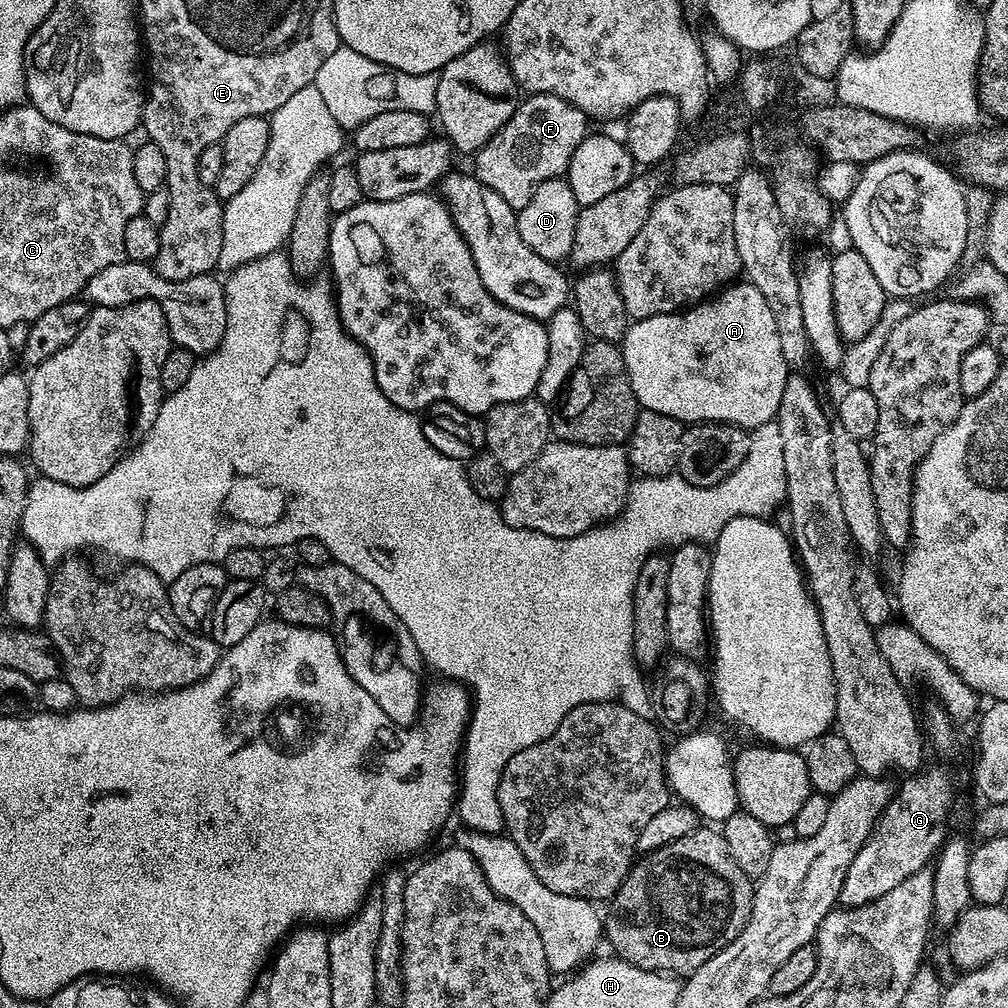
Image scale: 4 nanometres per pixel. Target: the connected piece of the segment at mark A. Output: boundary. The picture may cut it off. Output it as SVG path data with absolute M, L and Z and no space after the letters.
M747 282L733 283L731 286L715 293L711 298L701 300L700 303L693 304L692 307L679 312L663 312L650 318L632 320L622 341L622 351L628 377L630 378L630 386L634 390L636 402L641 409L666 414L685 425L736 424L739 428L751 430L775 420L776 411L782 402L782 390L786 390L786 382L790 375L790 366L786 362L786 358L782 358L782 342L778 342L778 326L774 326L774 314L770 314L770 306L766 306L766 298L762 298L762 293Z

